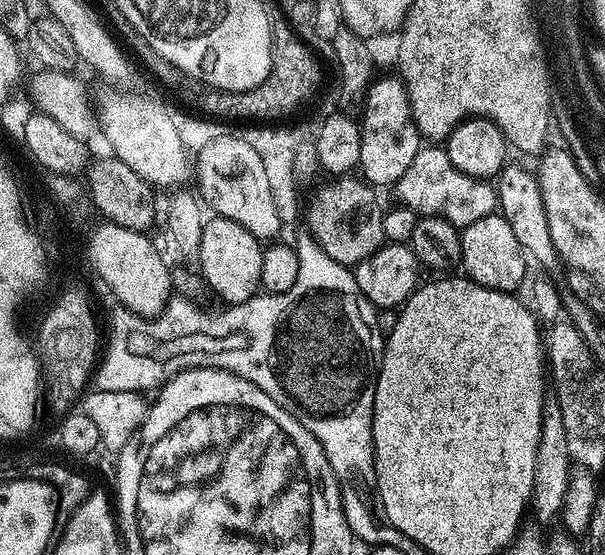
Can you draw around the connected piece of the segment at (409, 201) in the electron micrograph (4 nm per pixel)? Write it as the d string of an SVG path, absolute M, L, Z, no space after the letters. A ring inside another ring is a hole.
M427 144L419 149L417 156L413 156L413 164L409 164L409 172L395 182L393 193L399 197L400 207L424 218L443 218L458 228L477 224L477 220L497 210L496 187L490 181L470 178L453 168L453 160L449 160L446 149L439 144Z

